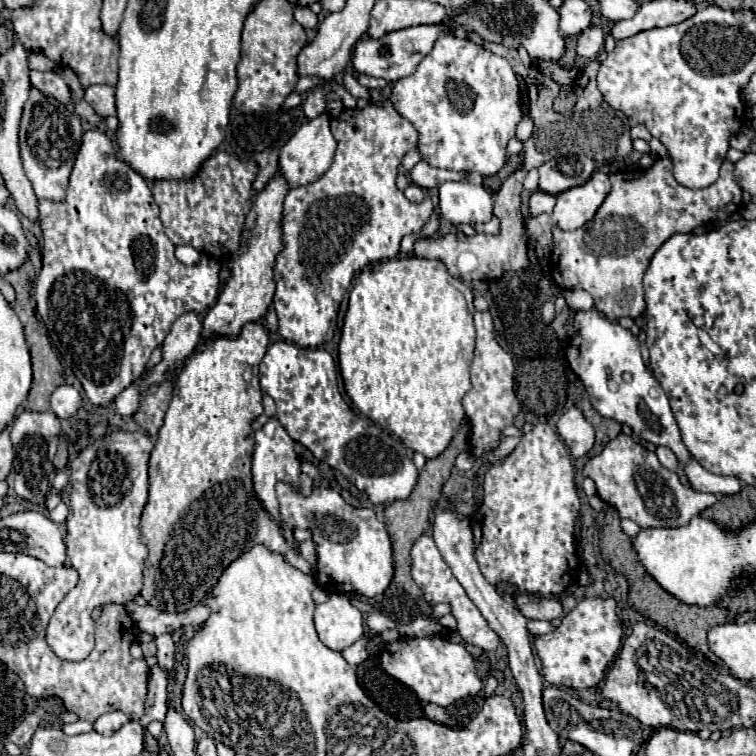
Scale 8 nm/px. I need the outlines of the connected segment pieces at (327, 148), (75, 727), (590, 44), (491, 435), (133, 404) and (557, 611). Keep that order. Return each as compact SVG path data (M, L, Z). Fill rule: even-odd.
M322 112L318 118L302 124L300 130L282 146L282 150L280 150L280 172L288 180L290 188L314 182L332 164L334 150L336 150L336 140L334 140L332 130L330 130L330 120L332 120L330 114Z
M76 720L74 724L62 724L62 730L66 734L86 734L86 732L92 732L92 722L86 722L86 720Z
M592 24L584 32L578 34L578 42L576 42L578 56L586 60L594 60L602 48L604 48L604 32L600 26Z
M488 310L474 312L474 326L476 326L476 350L470 366L472 390L462 398L462 404L466 416L472 422L470 444L476 456L494 450L500 444L500 430L512 424L514 416L520 412L520 402L514 394L514 362L508 356L508 352L504 352L500 344L494 340L494 324L490 312Z
M136 382L136 386L130 386L128 390L124 390L124 392L114 400L116 412L118 412L120 416L132 416L132 414L138 410L138 406L140 406L138 386L140 386L140 382Z
M518 594L518 610L530 620L554 620L562 616L562 604L556 598Z

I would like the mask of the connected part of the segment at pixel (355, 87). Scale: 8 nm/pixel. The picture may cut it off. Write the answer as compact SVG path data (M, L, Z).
M346 74L346 76L344 76L344 86L346 86L346 90L348 90L354 98L370 100L370 90L368 90L368 88L364 88L364 86L360 86L354 74Z

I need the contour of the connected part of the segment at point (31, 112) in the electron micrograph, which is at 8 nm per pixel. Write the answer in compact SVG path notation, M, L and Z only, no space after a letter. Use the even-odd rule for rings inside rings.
M30 88L30 98L24 104L24 114L20 120L20 156L24 164L24 174L32 182L38 198L60 200L68 186L68 178L82 146L82 124L68 106L60 104L52 96L44 96L38 88Z

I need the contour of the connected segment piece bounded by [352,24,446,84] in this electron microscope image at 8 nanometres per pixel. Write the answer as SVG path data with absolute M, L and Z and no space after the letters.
M438 24L438 26L412 26L412 28L388 32L388 34L384 34L378 40L366 36L364 40L360 40L356 44L352 64L354 64L358 74L366 74L366 76L374 76L374 78L384 78L384 80L394 84L400 78L404 78L404 76L408 76L408 74L412 74L416 70L416 66L432 50L436 38L444 30L446 30L446 26Z

